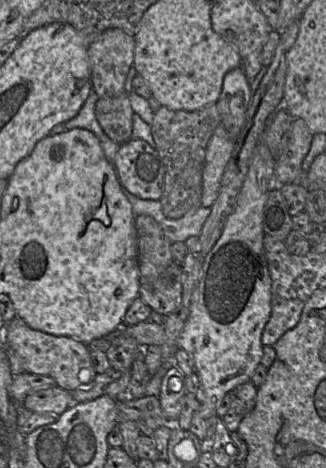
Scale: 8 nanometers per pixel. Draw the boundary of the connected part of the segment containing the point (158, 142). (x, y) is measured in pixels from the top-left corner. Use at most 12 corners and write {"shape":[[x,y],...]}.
{"shape":[[216,103],[161,106],[150,126],[167,218],[201,207]]}

